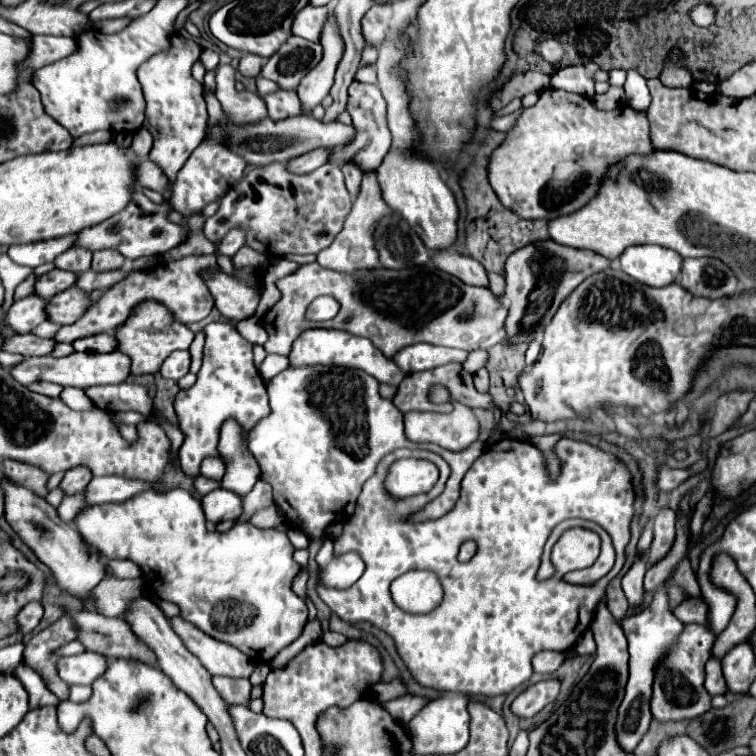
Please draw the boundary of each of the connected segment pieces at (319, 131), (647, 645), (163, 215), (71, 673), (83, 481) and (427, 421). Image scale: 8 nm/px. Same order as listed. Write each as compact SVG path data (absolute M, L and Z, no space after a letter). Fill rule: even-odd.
M293 116L285 120L261 120L259 124L233 128L229 134L229 146L233 152L243 156L253 166L267 166L273 162L287 162L289 158L297 158L305 152L325 148L325 150L339 150L347 142L355 140L357 132L353 126L345 126L341 122L319 122L313 116Z
M669 586L655 588L653 600L647 608L643 608L637 616L631 616L627 620L619 620L619 626L623 628L627 642L629 642L629 682L625 690L625 698L619 706L619 718L617 718L617 740L619 744L627 750L633 752L643 734L649 728L651 722L651 710L649 710L649 700L651 700L651 684L653 684L653 668L657 666L657 660L665 656L669 646L677 640L677 636L683 630L683 622L675 618L675 614L669 608L669 598L667 598Z
M135 190L131 204L123 212L111 216L109 220L101 222L97 226L81 230L79 238L77 238L77 246L89 248L93 252L101 250L101 248L113 248L113 250L119 250L129 260L165 254L173 248L179 248L181 244L185 244L191 234L189 226L169 222L167 212L169 212L167 206L161 208L161 204L153 204L141 190Z
M83 652L59 660L59 674L67 684L93 684L101 678L109 666L109 660L97 652Z
M77 466L77 468L71 468L65 474L65 478L61 482L61 488L65 490L65 494L71 496L71 494L77 494L77 492L83 492L87 488L87 484L91 482L91 478L93 478L93 474L89 472L89 468Z
M435 386L431 392L429 392L429 400L433 402L451 402L455 408L453 408L453 414L447 414L447 416L441 416L441 414L433 414L433 412L407 412L405 414L405 434L415 440L415 442L435 442L447 450L463 450L467 444L475 442L479 438L479 420L477 416L473 414L473 410L457 400L451 398L449 390L445 386Z

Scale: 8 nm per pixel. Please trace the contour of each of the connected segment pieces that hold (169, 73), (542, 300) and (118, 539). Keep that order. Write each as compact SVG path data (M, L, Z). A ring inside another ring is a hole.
M173 34L171 48L167 52L151 56L137 70L137 78L143 86L143 94L147 100L143 126L153 134L153 148L149 152L149 160L159 164L171 182L175 180L177 172L187 162L191 152L205 138L205 128L209 118L207 102L203 98L203 88L191 76L193 58L197 58L193 46L199 46L193 38Z
M553 240L529 244L507 258L505 264L505 300L509 302L509 314L505 320L505 340L503 344L533 342L543 336L545 326L551 322L553 314L561 302L591 274L605 270L611 262L589 250L575 250L561 246Z
M183 488L167 492L147 490L125 502L109 502L87 506L73 520L75 528L85 536L87 544L93 544L103 556L127 558L135 562L149 586L159 598L175 602L181 608L181 616L195 624L205 634L239 648L253 662L267 662L277 656L279 650L297 640L307 624L307 606L293 590L293 578L299 574L299 564L293 560L293 544L285 532L261 530L253 524L235 524L229 532L209 532L205 528L205 514L201 500Z

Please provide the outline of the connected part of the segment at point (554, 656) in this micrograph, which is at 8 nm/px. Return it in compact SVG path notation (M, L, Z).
M539 652L533 658L533 670L551 676L565 660L565 652Z

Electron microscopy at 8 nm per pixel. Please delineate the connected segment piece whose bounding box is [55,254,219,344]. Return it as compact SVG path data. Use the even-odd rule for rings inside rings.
M187 256L183 260L177 262L169 262L165 266L157 266L153 270L133 270L121 284L115 284L111 290L107 290L101 300L93 306L89 306L89 310L85 312L83 318L79 318L75 324L71 326L63 326L55 340L57 342L73 342L81 336L95 336L97 332L107 332L107 334L115 334L115 330L119 328L119 324L125 324L125 320L133 314L133 308L145 300L153 300L163 304L173 318L177 318L177 322L181 324L191 324L191 322L199 322L205 316L209 316L209 312L214 308L213 296L205 284L205 280L201 278L203 270L211 270L217 272L219 264L217 264L217 256Z

